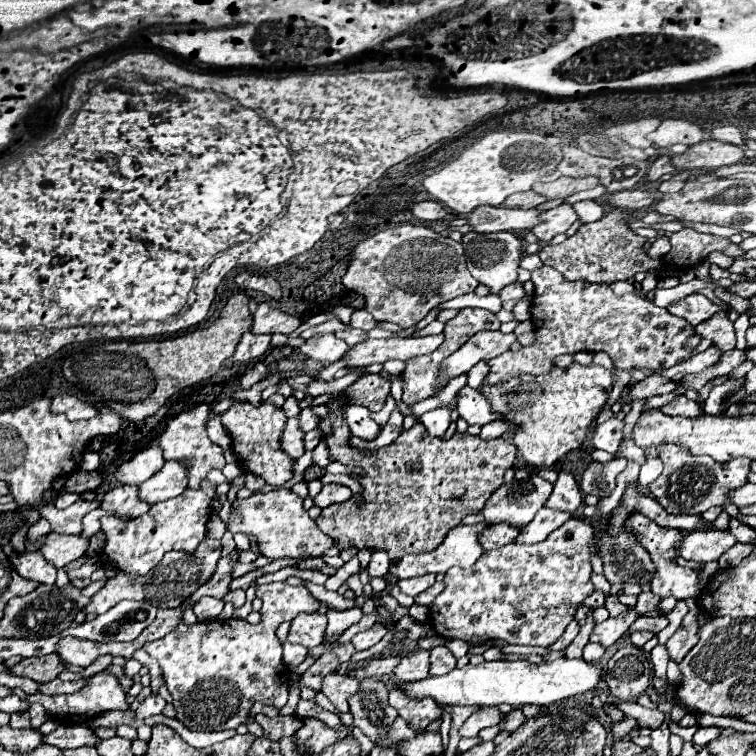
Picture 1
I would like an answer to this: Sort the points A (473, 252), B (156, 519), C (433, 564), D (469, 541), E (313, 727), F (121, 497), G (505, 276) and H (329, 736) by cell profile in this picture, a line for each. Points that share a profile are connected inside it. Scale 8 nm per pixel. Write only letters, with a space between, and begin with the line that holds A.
A G
B
C D
E H
F

